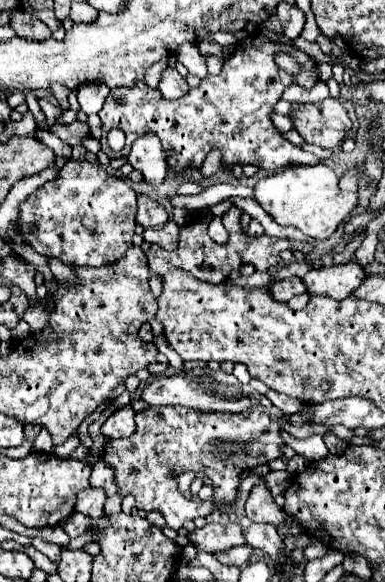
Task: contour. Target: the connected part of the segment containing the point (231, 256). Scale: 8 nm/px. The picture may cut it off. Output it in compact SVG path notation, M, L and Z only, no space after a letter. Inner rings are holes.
M231 207L229 211L225 211L221 215L221 223L223 227L229 231L229 241L225 245L217 245L209 235L207 235L207 223L213 219L213 215L209 215L203 223L195 223L189 221L189 227L181 229L181 241L179 241L179 249L173 253L167 253L165 249L161 249L159 245L151 245L151 249L145 253L147 255L147 263L149 263L149 273L151 275L159 275L163 277L167 271L171 269L183 269L187 273L191 273L193 277L207 281L207 283L223 283L231 271L237 271L239 265L243 261L253 263L257 271L269 271L271 267L275 267L279 263L279 253L273 251L273 239L263 235L259 239L249 237L245 231L241 231L239 219L241 219L241 209Z

